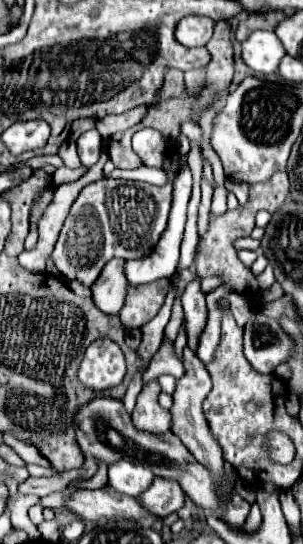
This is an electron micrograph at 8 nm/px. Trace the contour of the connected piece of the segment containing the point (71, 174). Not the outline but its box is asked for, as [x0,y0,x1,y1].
[52,165,88,184]

